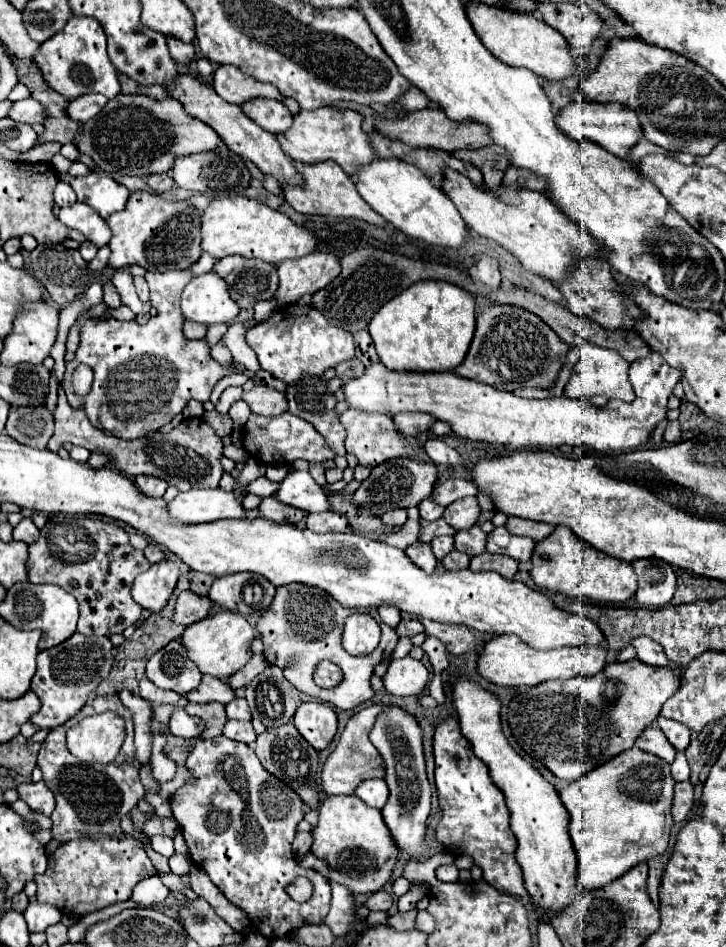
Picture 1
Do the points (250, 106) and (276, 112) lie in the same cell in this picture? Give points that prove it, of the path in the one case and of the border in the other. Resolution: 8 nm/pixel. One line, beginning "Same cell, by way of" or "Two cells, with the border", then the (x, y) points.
Same cell, by way of (274, 106)

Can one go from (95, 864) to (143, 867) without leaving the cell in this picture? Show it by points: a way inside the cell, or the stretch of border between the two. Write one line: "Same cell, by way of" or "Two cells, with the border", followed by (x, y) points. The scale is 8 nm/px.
Same cell, by way of (88, 858)

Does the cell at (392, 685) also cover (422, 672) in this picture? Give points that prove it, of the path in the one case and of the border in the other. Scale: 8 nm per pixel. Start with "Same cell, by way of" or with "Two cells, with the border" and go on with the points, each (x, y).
Same cell, by way of (407, 678)

